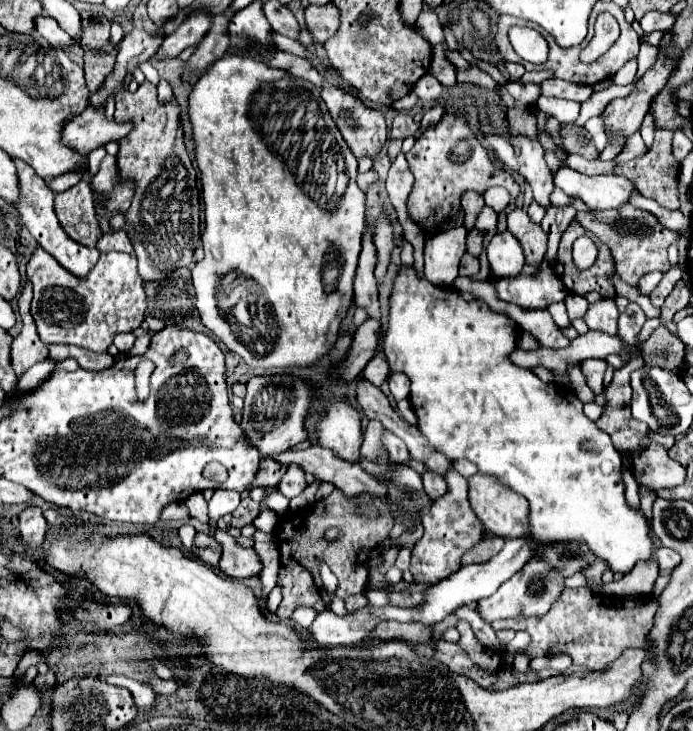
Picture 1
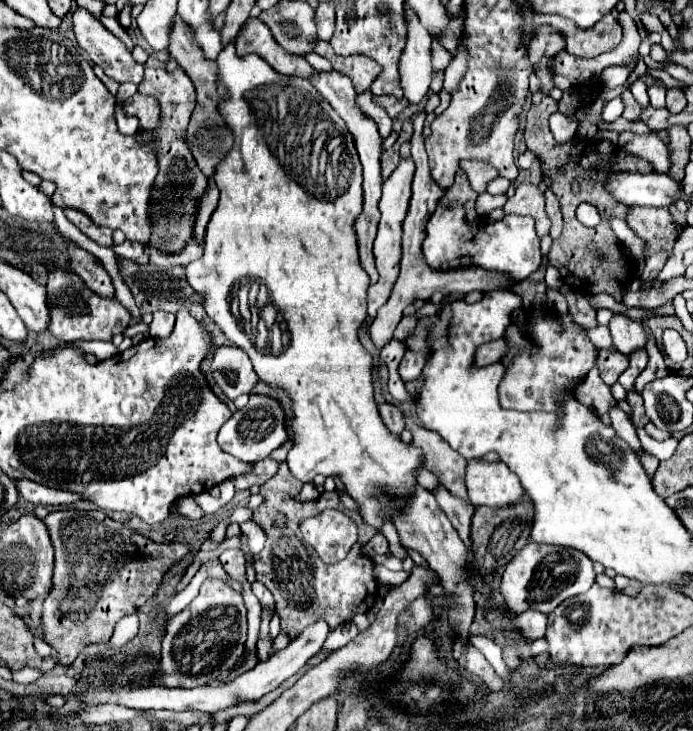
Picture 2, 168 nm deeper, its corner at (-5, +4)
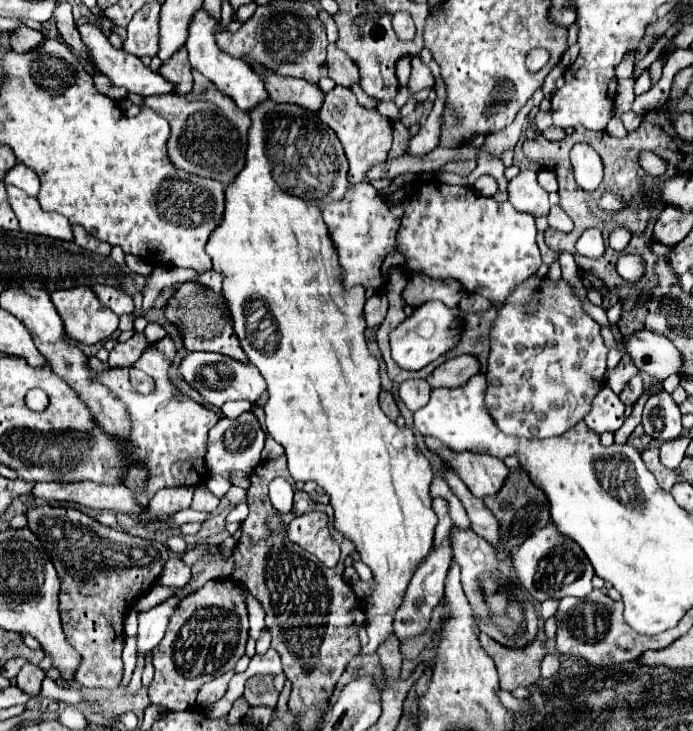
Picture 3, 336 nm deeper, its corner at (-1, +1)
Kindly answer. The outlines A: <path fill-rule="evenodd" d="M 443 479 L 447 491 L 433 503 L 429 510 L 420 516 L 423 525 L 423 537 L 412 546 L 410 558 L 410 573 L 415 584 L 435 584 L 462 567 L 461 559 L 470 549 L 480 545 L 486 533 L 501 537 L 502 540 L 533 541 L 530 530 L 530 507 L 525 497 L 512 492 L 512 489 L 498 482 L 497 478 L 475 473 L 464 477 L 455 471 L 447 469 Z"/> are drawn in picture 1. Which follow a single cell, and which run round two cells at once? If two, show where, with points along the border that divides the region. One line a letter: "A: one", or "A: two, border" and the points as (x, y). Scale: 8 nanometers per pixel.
A: two, border (468, 479), (469, 504), (487, 532)

